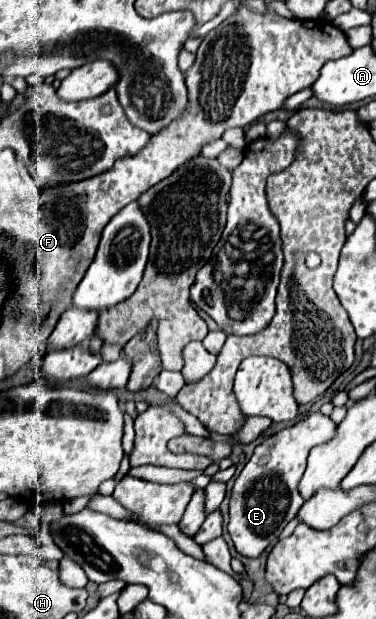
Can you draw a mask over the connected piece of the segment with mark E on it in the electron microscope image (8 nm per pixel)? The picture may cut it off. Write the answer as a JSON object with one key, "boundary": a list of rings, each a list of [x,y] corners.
{"boundary":[[[315,412],[303,422],[265,438],[255,448],[251,460],[245,464],[243,472],[233,484],[229,504],[229,534],[233,538],[235,550],[241,556],[257,558],[269,544],[277,542],[287,522],[297,516],[299,508],[303,506],[303,498],[299,496],[297,484],[305,472],[307,454],[313,446],[331,440],[335,432],[337,424],[329,416]]]}

